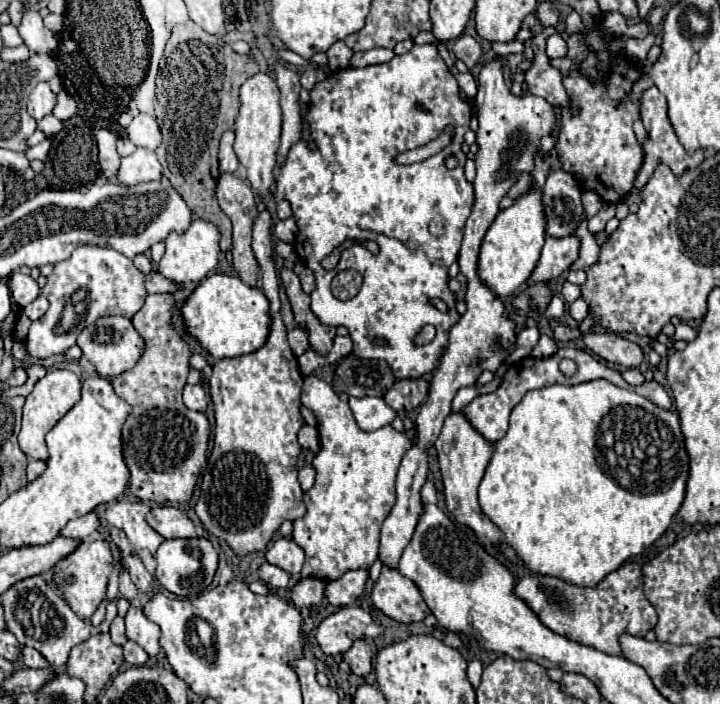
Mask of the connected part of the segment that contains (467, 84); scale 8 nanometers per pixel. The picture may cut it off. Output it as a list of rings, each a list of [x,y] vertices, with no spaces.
[[[455,66],[449,68],[449,71],[459,81],[459,85],[464,94],[469,98],[474,98],[478,92],[478,89],[472,74],[469,71],[467,73],[460,74]]]

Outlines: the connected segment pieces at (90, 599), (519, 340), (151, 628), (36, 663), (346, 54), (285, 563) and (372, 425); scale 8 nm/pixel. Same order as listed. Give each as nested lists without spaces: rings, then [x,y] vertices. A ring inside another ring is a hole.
[[[82,541],[70,555],[66,555],[66,559],[60,559],[54,565],[54,571],[60,571],[58,587],[62,589],[70,609],[80,619],[90,619],[106,595],[108,575],[112,573],[112,551],[108,547],[108,541]]]
[[[526,327],[526,329],[522,329],[522,331],[518,333],[518,337],[516,337],[516,347],[514,347],[514,351],[508,355],[508,363],[516,363],[516,361],[528,357],[528,355],[532,353],[534,345],[538,343],[538,337],[540,337],[540,333],[538,333],[536,327]]]
[[[130,607],[126,613],[126,637],[134,643],[138,643],[148,655],[156,655],[160,651],[158,639],[160,639],[160,627],[152,621],[148,621],[142,613],[142,609]]]
[[[24,647],[24,649],[22,649],[22,661],[24,661],[24,665],[26,665],[26,667],[32,667],[32,669],[48,667],[46,659],[44,659],[38,651],[34,651],[32,647]]]
[[[338,41],[326,52],[328,66],[331,71],[336,72],[336,70],[350,67],[350,59],[353,55],[353,51],[346,46],[344,41]]]
[[[278,539],[266,551],[266,561],[298,577],[304,565],[304,551],[292,539]]]
[[[350,397],[350,409],[362,431],[374,431],[390,425],[396,417],[396,411],[388,407],[382,397]]]

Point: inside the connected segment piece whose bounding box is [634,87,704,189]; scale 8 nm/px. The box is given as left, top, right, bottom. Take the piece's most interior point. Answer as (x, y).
(662, 146)

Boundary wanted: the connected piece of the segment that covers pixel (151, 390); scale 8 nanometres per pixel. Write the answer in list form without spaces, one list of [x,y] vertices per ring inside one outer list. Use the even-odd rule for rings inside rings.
[[[170,293],[148,295],[148,297],[146,297],[144,307],[132,317],[132,323],[134,323],[138,335],[144,339],[144,353],[142,353],[142,357],[138,359],[138,363],[136,363],[130,371],[124,371],[122,375],[118,375],[118,377],[112,379],[112,385],[114,385],[114,389],[116,389],[116,395],[120,395],[124,401],[128,401],[128,403],[132,405],[132,413],[130,413],[130,417],[128,417],[128,421],[124,423],[124,433],[122,433],[124,459],[126,459],[128,469],[130,469],[130,491],[132,491],[138,499],[142,499],[142,501],[154,501],[154,503],[158,503],[158,505],[166,505],[166,503],[186,503],[186,501],[192,497],[194,487],[196,487],[196,481],[198,481],[198,475],[200,475],[202,467],[206,465],[206,451],[208,451],[208,437],[210,437],[208,417],[206,417],[204,413],[190,411],[190,409],[182,403],[182,389],[184,389],[184,385],[186,385],[186,377],[188,377],[188,371],[190,371],[190,369],[188,369],[188,361],[190,361],[190,355],[192,355],[192,353],[190,353],[188,343],[186,343],[186,341],[176,333],[176,329],[172,327],[172,303],[174,303],[174,299],[172,299]]]

